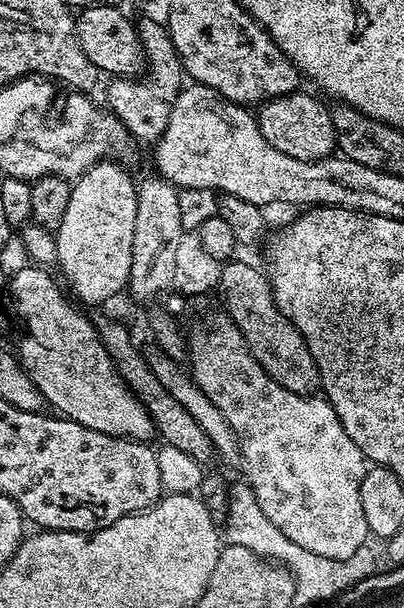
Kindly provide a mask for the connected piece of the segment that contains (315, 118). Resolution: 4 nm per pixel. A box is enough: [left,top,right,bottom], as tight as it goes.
[257,89,337,161]

